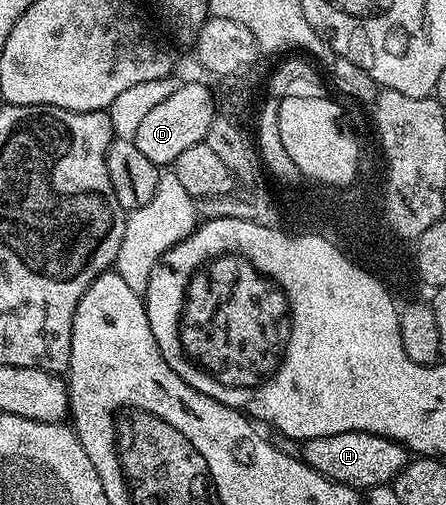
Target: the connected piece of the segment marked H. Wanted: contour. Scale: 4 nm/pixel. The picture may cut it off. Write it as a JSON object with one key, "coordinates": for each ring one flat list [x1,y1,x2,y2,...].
{"coordinates":[[365,431,334,433,330,437,305,439,302,451,303,447,302,458,306,465,310,465,310,469,322,473,334,483,357,489,391,484,396,474,410,461,409,452,401,443]]}

